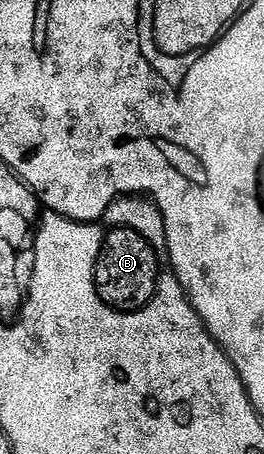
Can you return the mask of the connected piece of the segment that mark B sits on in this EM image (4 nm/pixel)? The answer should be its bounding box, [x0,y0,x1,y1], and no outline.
[95,227,163,311]

